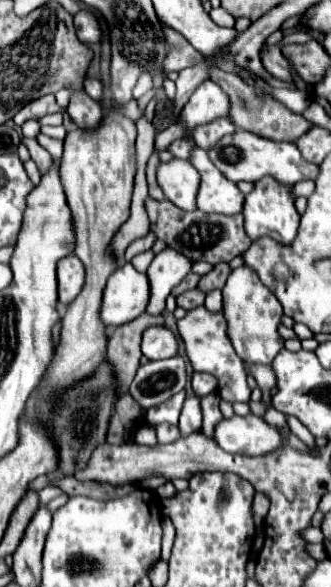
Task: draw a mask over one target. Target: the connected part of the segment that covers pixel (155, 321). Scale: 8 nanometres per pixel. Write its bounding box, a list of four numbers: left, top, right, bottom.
[107,313,165,393]

